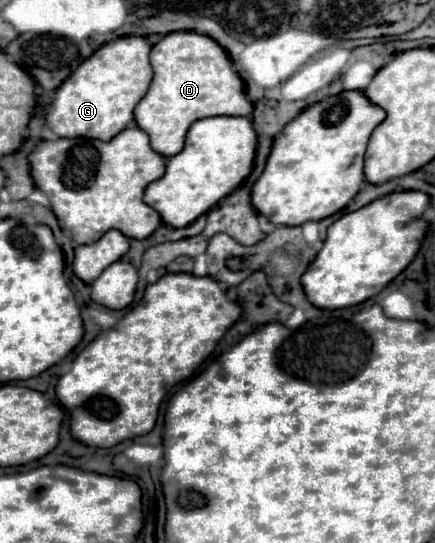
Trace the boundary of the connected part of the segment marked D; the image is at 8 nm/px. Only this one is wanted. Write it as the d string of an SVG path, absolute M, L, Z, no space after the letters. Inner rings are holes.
M195 31L165 35L153 45L151 67L155 75L147 95L135 107L135 121L149 135L151 147L163 157L173 157L183 149L189 127L199 119L213 115L247 117L253 113L253 103L247 99L229 55L207 35Z

